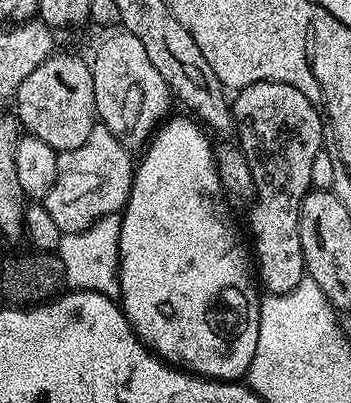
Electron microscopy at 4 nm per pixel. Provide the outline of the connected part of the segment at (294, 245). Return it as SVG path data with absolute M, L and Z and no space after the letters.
M263 80L241 88L235 93L231 105L232 117L236 120L234 136L237 136L235 139L238 141L238 147L244 152L256 187L256 198L251 201L250 208L253 240L251 243L254 245L254 260L258 265L258 280L262 288L264 283L265 293L281 296L306 280L302 242L299 240L300 204L314 184L312 167L316 164L316 155L319 152L321 155L324 148L325 123L320 118L320 111L312 105L310 98L306 98L306 94L302 94L302 90L294 90L294 86L286 86L282 82Z

